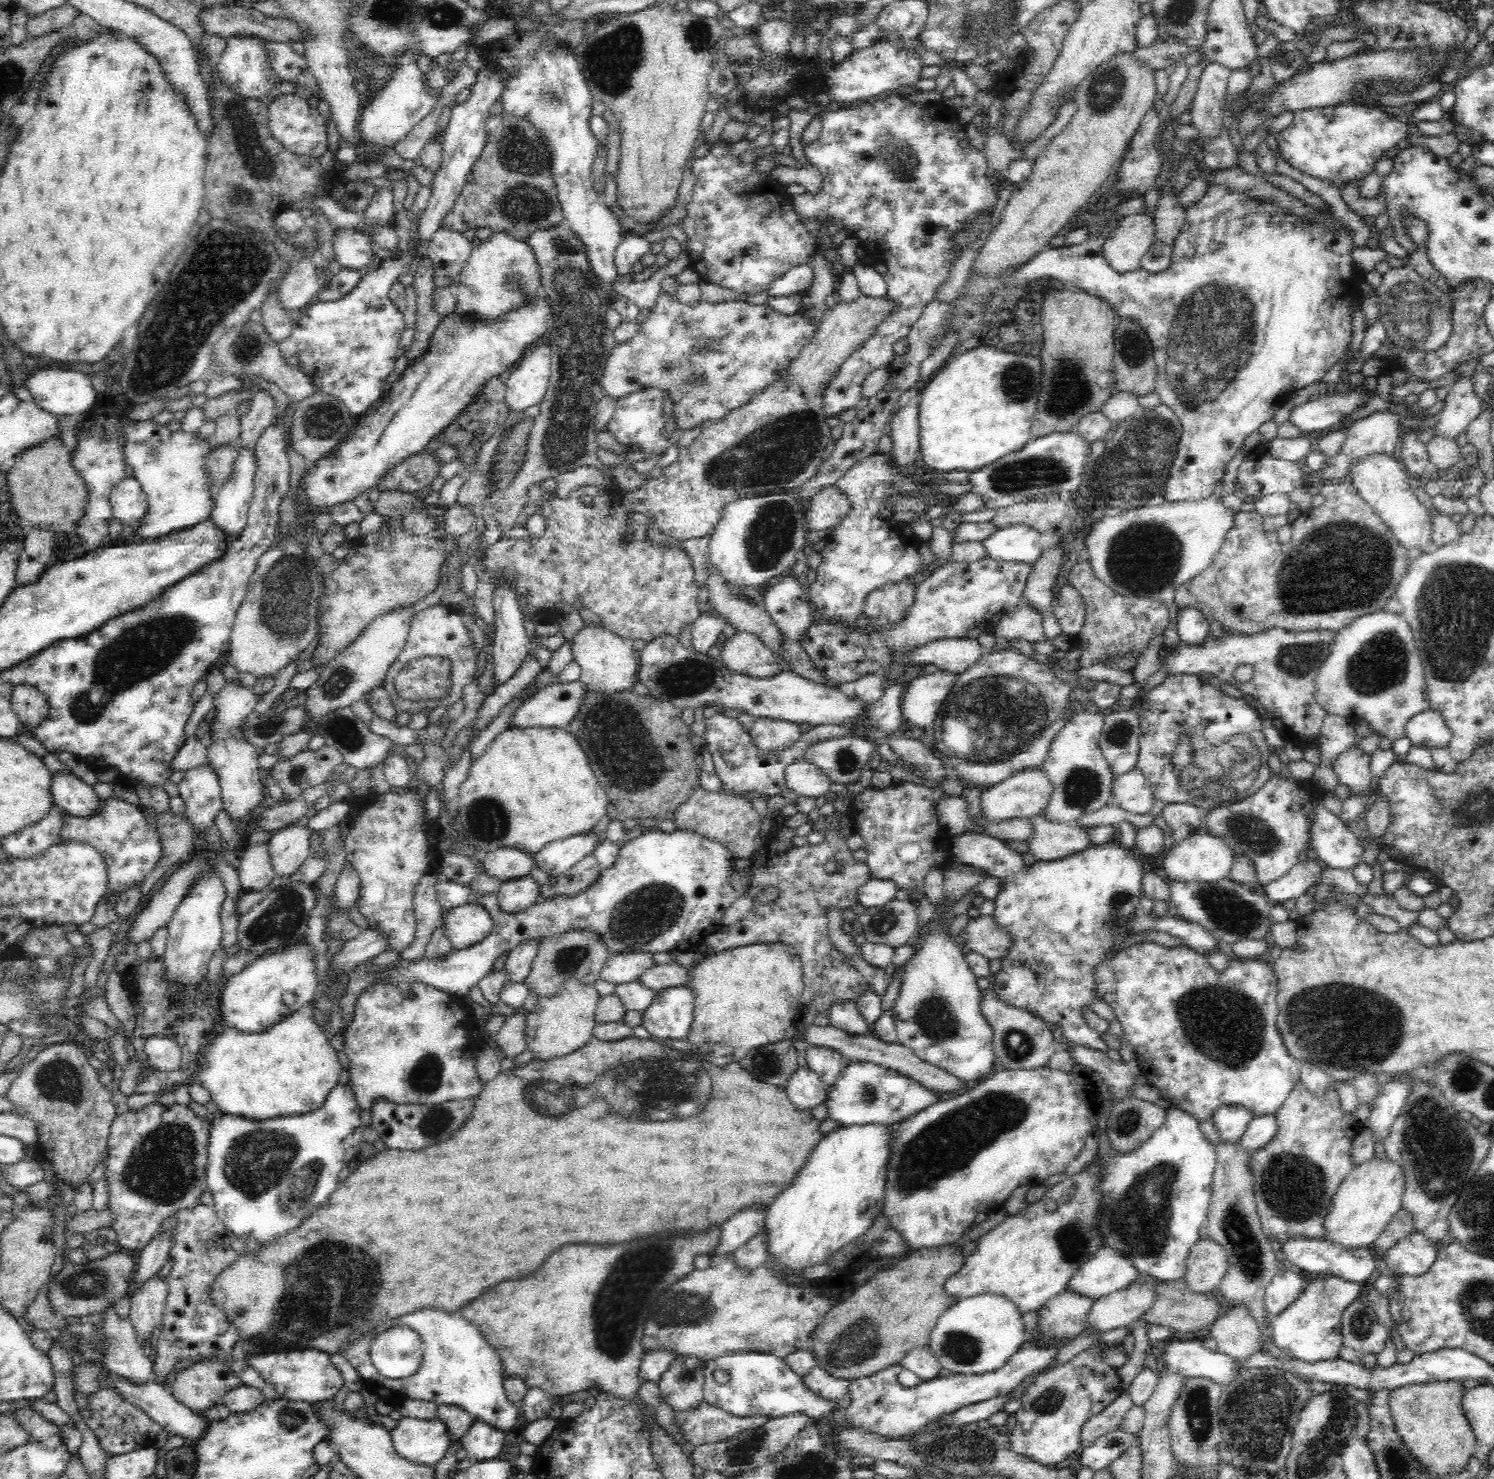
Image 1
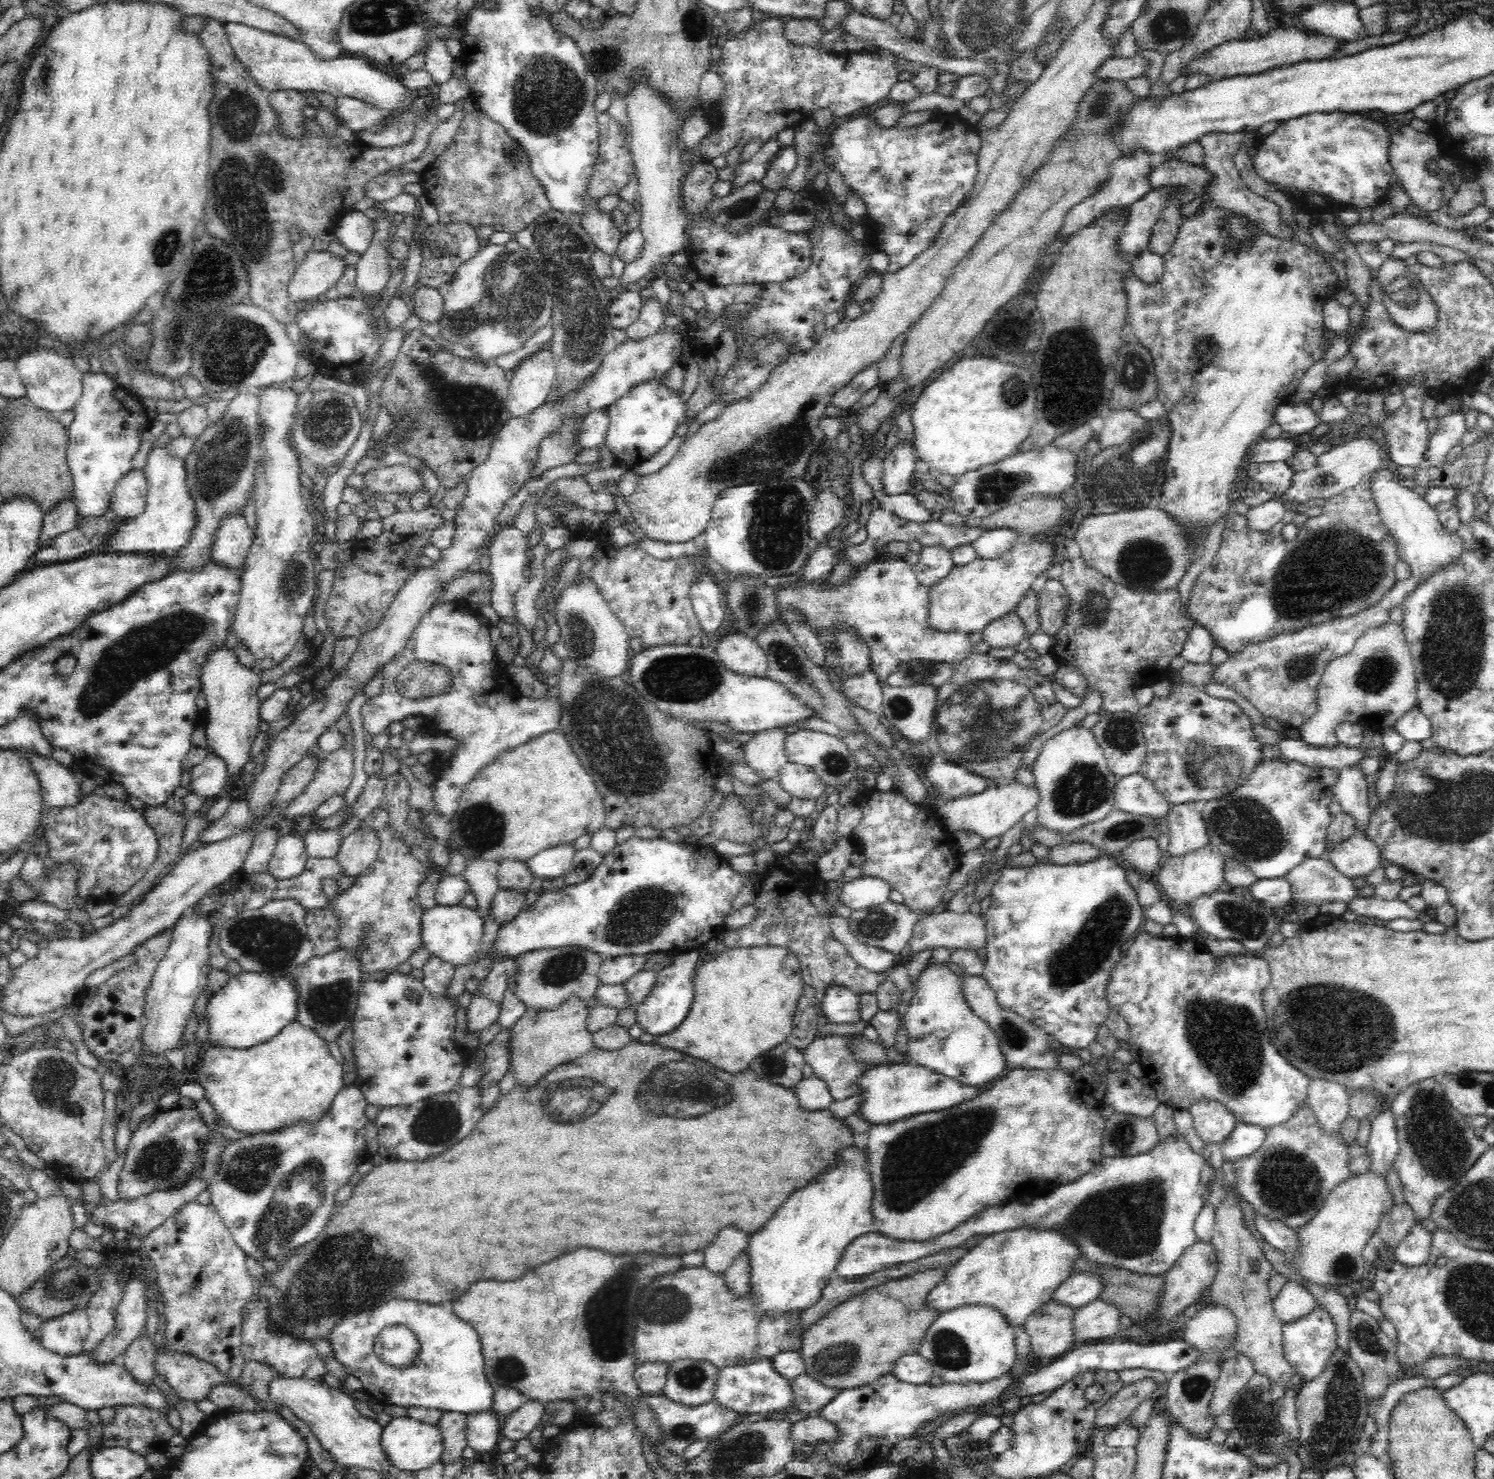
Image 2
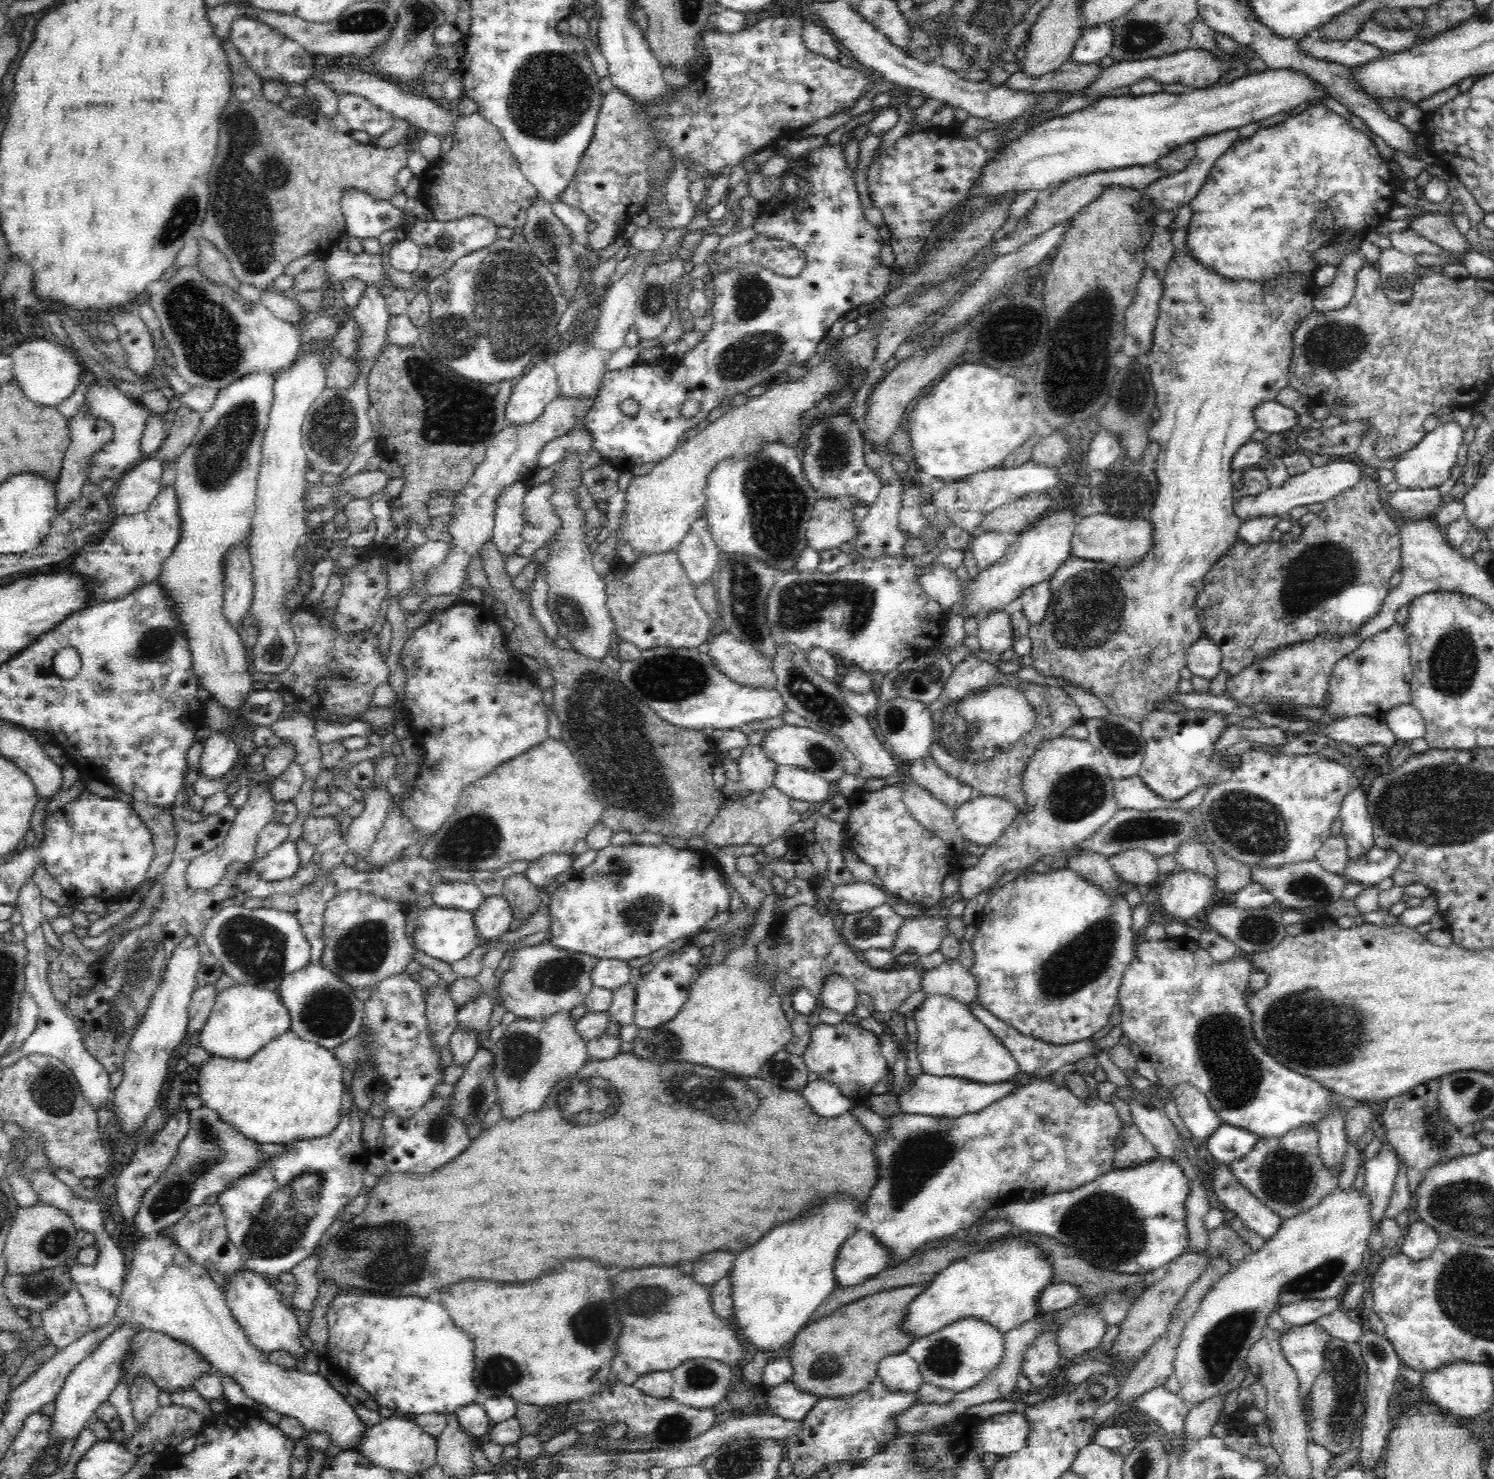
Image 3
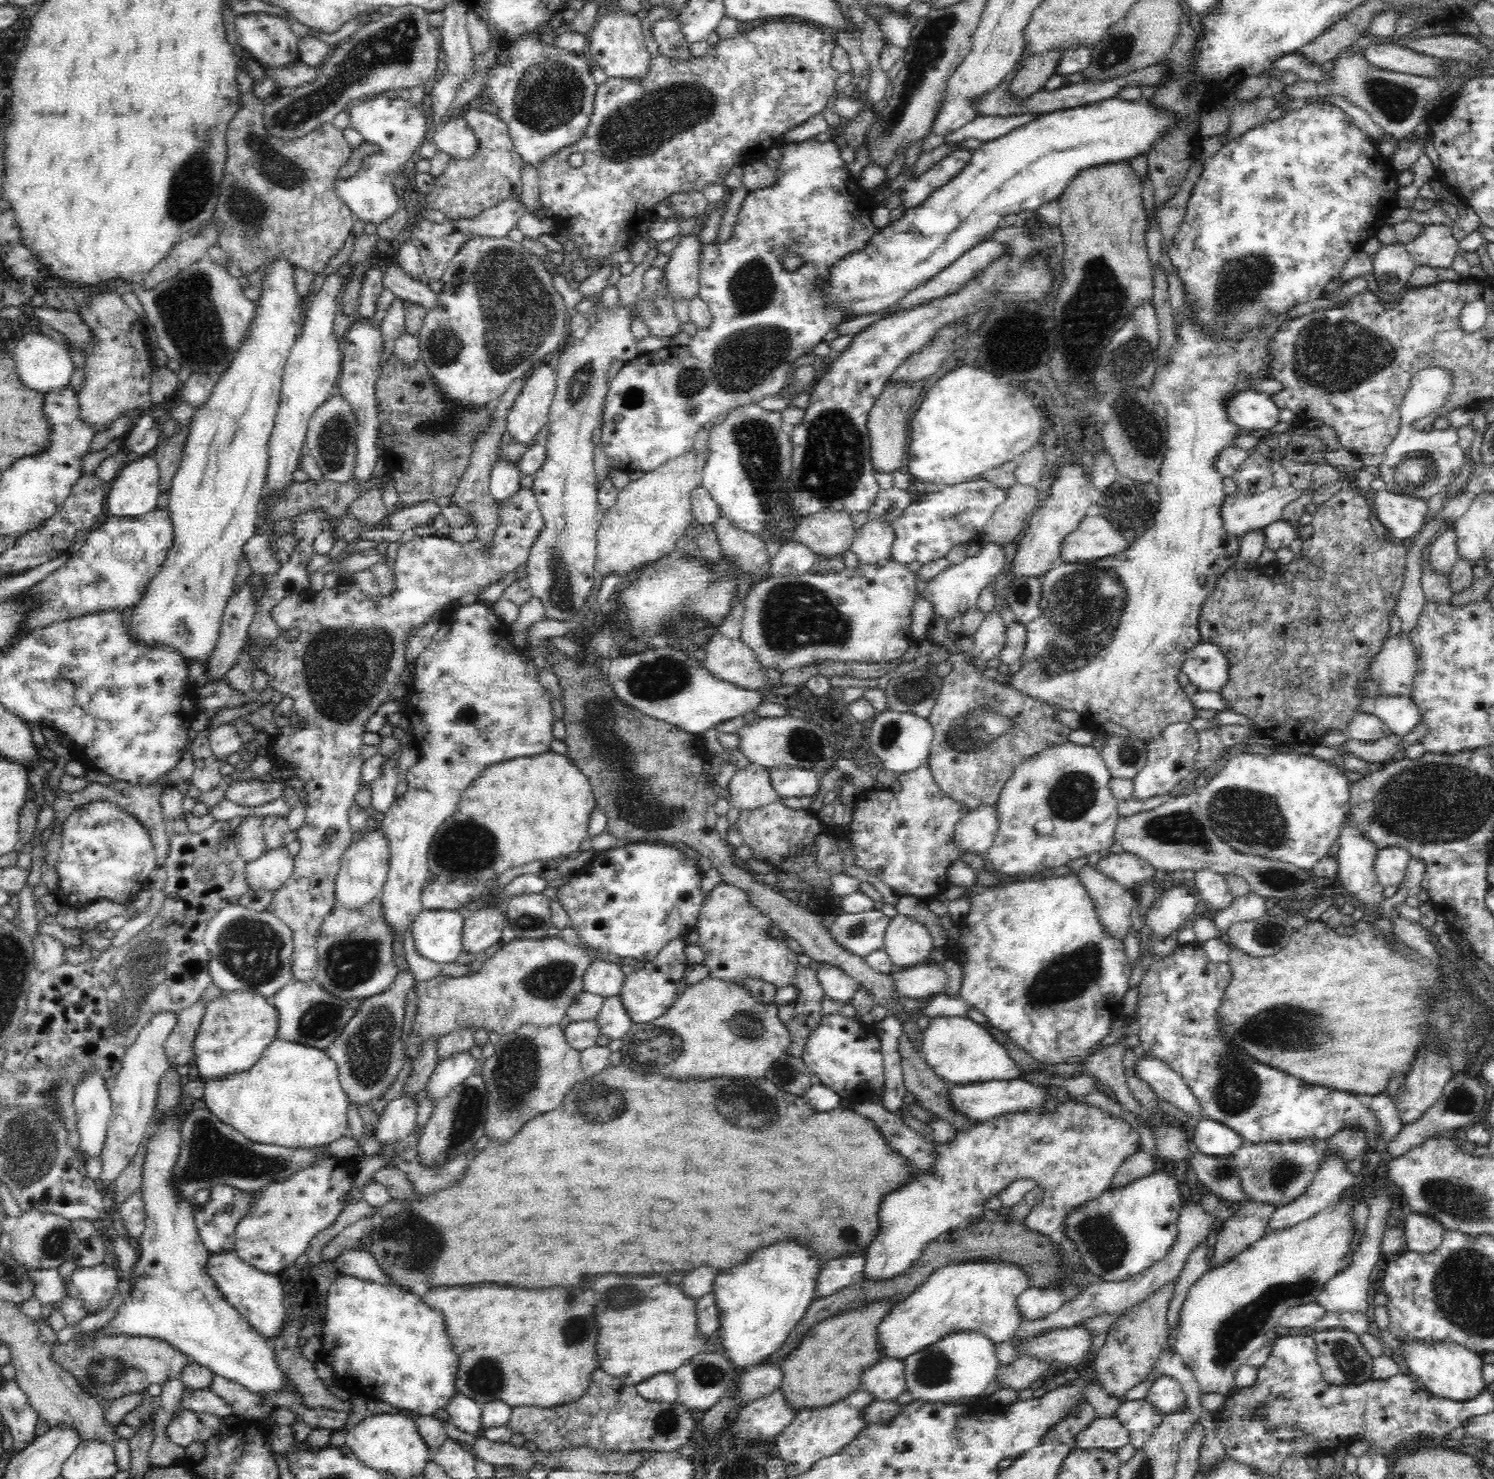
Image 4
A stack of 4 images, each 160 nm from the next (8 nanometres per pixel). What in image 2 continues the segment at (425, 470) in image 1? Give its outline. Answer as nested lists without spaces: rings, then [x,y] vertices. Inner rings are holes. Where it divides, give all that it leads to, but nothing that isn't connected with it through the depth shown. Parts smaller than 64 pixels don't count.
[[[408,465],[372,469],[363,475],[364,485],[377,496],[414,493],[423,484],[421,474]]]

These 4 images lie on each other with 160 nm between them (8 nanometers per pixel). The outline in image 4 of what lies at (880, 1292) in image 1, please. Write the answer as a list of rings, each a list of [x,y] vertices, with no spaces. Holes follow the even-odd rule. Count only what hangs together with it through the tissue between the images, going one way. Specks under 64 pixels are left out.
[[[876,1301],[857,1309],[846,1310],[836,1317],[829,1317],[814,1326],[801,1340],[801,1344],[778,1366],[782,1372],[782,1380],[778,1388],[783,1392],[784,1403],[788,1403],[794,1411],[813,1409],[831,1405],[848,1398],[857,1391],[862,1383],[862,1374],[883,1359],[883,1348],[879,1345],[878,1327],[891,1312],[895,1302]]]

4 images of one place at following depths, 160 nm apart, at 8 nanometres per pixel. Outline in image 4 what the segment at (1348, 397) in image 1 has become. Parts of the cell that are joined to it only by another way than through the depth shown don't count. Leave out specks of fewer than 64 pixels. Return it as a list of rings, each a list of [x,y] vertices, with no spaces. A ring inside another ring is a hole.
[[[1236,393],[1227,400],[1226,410],[1228,420],[1247,433],[1265,434],[1279,422],[1279,409],[1267,393]]]

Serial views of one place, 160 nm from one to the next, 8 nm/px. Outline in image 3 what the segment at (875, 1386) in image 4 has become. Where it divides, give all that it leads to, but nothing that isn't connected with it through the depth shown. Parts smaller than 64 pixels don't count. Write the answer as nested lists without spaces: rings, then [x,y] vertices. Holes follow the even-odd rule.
[[[907,1352],[880,1360],[876,1377],[896,1392],[913,1393],[923,1383],[916,1362]]]

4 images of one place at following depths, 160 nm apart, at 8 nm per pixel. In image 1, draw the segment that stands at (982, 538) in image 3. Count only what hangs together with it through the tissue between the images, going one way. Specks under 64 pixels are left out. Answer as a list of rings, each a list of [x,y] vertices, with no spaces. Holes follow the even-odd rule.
[[[1008,525],[994,530],[994,534],[982,540],[982,545],[988,558],[1031,564],[1043,551],[1040,536],[1041,533],[1028,525]]]

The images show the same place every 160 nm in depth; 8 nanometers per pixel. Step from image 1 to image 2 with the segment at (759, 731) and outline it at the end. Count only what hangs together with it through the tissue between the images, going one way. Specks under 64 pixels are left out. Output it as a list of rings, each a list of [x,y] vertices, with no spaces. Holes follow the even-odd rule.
[[[779,728],[757,732],[746,744],[743,744],[743,758],[746,764],[760,779],[776,779],[780,769],[787,763],[784,752],[784,740],[787,734]]]

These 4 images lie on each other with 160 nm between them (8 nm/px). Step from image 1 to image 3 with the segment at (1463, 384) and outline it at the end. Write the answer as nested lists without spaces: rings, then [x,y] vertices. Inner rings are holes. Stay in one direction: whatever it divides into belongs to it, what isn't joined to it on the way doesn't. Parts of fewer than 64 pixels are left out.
[[[1456,420],[1451,423],[1438,423],[1437,427],[1426,432],[1420,442],[1414,448],[1399,454],[1398,459],[1394,460],[1395,464],[1392,468],[1395,482],[1402,489],[1427,489],[1437,488],[1446,483],[1453,475],[1460,446],[1462,446],[1462,436],[1464,430]]]

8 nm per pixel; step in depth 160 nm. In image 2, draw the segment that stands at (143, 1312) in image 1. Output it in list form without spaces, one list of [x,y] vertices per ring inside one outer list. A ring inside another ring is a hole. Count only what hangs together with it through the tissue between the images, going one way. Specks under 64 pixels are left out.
[[[142,1334],[136,1339],[130,1348],[128,1348],[126,1354],[122,1358],[120,1358],[119,1364],[123,1365],[125,1369],[131,1373],[133,1377],[140,1384],[148,1385],[152,1387],[156,1387],[154,1382],[155,1374],[155,1355],[157,1354],[157,1350],[155,1350],[155,1343],[152,1343],[146,1334]]]

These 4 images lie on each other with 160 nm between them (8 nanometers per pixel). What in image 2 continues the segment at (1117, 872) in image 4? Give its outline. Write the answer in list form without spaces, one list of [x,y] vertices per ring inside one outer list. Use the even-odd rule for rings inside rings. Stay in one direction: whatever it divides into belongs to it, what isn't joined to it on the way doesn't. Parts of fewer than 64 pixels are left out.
[[[1142,837],[1141,840],[1136,840],[1120,856],[1120,863],[1124,863],[1126,868],[1134,872],[1142,873],[1146,880],[1150,879],[1163,859],[1157,840],[1151,837]]]

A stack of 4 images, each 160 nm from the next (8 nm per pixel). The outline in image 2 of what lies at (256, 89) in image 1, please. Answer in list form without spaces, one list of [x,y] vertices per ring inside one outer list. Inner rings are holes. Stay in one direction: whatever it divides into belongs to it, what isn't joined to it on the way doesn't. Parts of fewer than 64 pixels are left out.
[[[224,23],[225,33],[228,42],[234,49],[235,57],[241,62],[251,77],[256,80],[260,87],[266,91],[272,90],[311,90],[315,92],[326,92],[336,97],[352,97],[363,100],[373,107],[384,109],[389,113],[405,113],[413,104],[413,93],[408,90],[403,83],[386,73],[382,73],[379,68],[371,65],[371,62],[355,57],[338,57],[332,60],[318,60],[316,55],[300,40],[292,40],[278,36],[274,33],[267,33],[240,23]]]

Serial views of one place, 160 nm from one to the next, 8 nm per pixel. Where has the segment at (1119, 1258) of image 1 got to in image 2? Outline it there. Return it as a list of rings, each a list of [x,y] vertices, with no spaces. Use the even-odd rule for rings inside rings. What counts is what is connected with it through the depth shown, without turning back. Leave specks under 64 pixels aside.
[[[1074,1273],[1059,1288],[1056,1288],[1051,1299],[1057,1304],[1073,1308],[1084,1307],[1099,1298],[1103,1282],[1096,1273]]]

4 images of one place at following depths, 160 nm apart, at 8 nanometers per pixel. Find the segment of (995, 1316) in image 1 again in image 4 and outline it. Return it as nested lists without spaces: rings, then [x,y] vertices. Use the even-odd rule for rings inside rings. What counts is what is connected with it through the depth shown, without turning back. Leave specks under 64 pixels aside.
[[[957,1332],[942,1337],[935,1344],[920,1352],[913,1353],[902,1360],[904,1364],[904,1381],[907,1387],[904,1388],[910,1394],[912,1400],[928,1401],[930,1403],[952,1404],[954,1400],[964,1400],[970,1397],[977,1397],[983,1394],[986,1387],[994,1380],[1000,1362],[996,1357],[996,1344],[988,1337],[978,1332]]]

